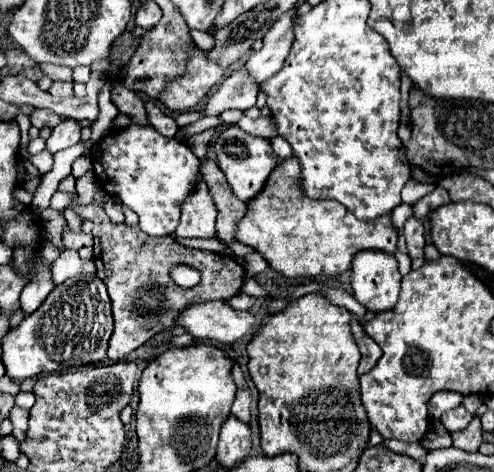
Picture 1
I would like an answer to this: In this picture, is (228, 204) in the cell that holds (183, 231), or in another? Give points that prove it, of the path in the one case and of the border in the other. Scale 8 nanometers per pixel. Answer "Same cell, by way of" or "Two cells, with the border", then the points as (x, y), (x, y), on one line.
Two cells, with the border (200, 172), (203, 174), (218, 209), (216, 220), (217, 235)

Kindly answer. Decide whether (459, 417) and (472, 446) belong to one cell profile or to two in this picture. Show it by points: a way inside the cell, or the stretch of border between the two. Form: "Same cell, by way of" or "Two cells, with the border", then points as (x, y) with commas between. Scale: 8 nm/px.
Two cells, with the border (451, 433), (457, 432), (458, 430), (464, 430), (464, 428), (467, 428), (468, 424), (470, 424), (470, 422), (472, 421), (473, 416)

